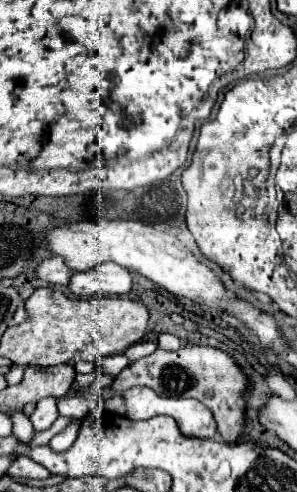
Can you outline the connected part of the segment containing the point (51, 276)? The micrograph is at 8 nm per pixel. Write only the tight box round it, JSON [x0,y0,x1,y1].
[36,257,74,285]

